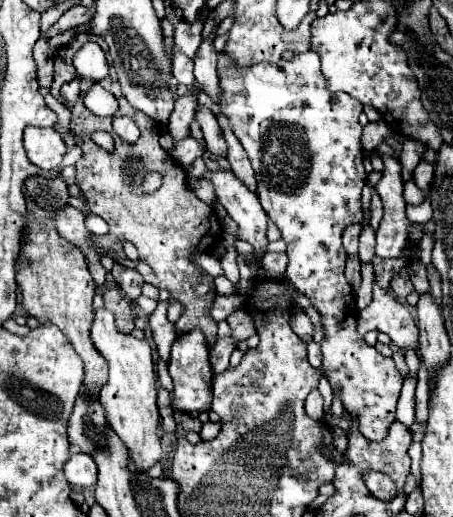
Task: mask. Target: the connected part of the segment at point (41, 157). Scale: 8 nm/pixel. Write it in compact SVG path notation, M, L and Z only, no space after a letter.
M27 127L25 129L25 149L29 161L45 171L57 169L67 153L67 147L61 135L55 129L41 129L41 127Z

